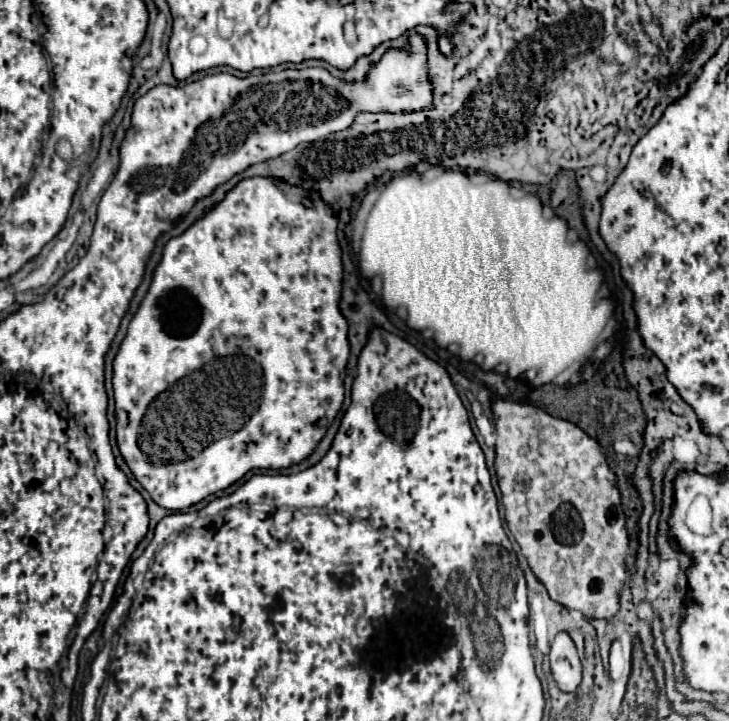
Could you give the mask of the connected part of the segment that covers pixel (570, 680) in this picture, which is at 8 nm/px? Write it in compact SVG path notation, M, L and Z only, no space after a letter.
M559 633L551 643L551 671L561 691L575 691L583 683L583 665L579 661L573 639L567 633Z

